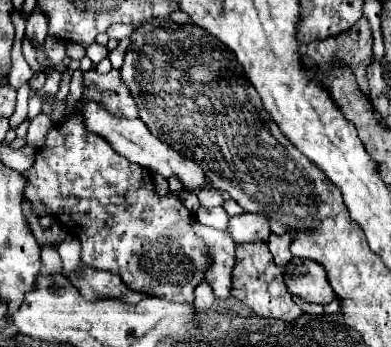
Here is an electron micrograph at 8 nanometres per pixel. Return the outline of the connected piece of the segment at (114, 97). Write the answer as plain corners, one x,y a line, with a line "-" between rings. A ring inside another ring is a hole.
94,69
84,73
84,93
80,103
88,103
88,101
104,103
108,111
126,119
138,117
136,101
132,99
128,85
122,83
122,75
118,69
112,69
106,75
100,75

